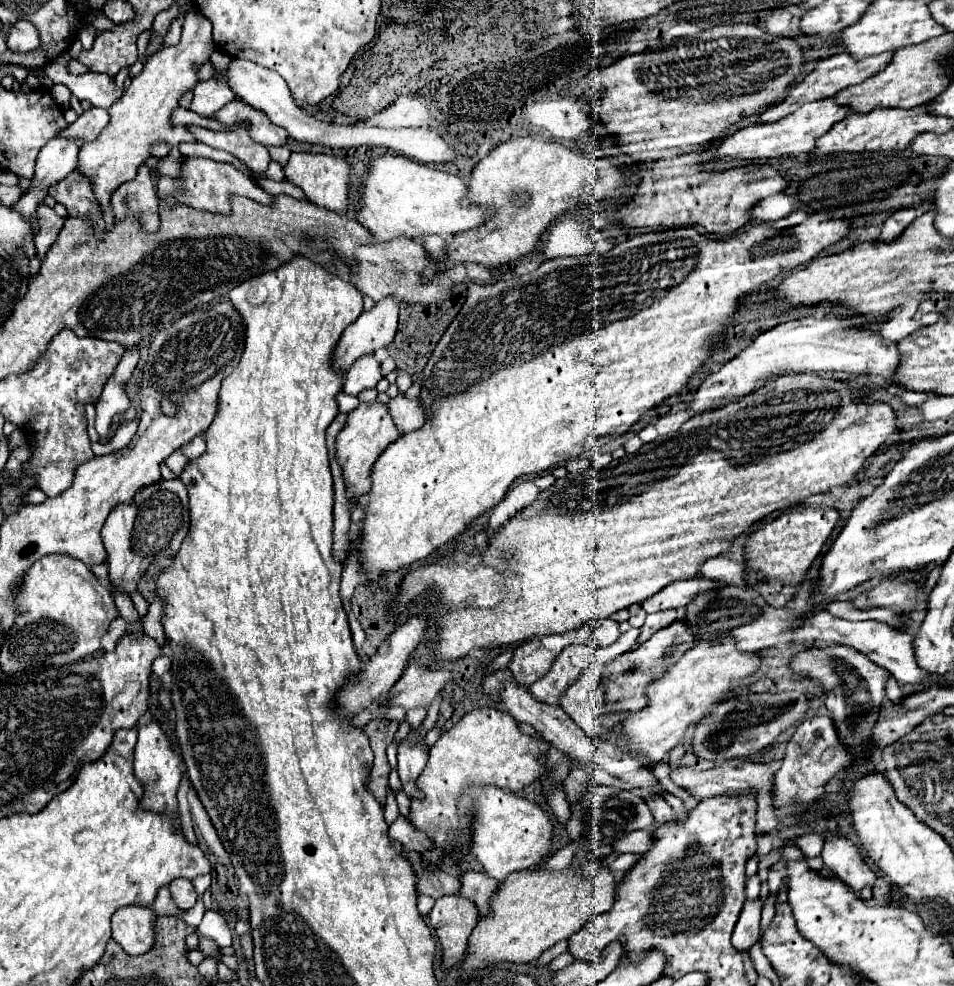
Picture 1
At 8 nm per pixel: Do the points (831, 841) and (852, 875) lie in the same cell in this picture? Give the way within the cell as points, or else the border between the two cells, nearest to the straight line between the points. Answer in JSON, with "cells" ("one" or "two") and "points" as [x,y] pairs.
{"cells":"one","points":[[855,875]]}

